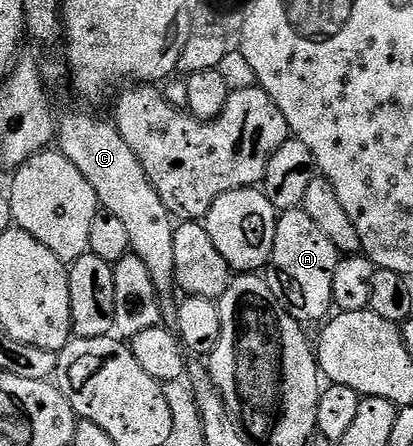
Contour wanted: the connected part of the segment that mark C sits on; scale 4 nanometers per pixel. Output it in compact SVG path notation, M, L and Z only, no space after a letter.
M65 112L62 116L60 113L55 124L56 147L71 161L75 170L79 170L79 174L91 182L98 205L104 211L115 214L115 218L127 226L132 255L143 258L147 270L151 270L155 290L162 298L169 298L175 292L175 217L169 213L167 206L163 206L135 150L123 142L116 123L106 120L100 120L89 112Z

